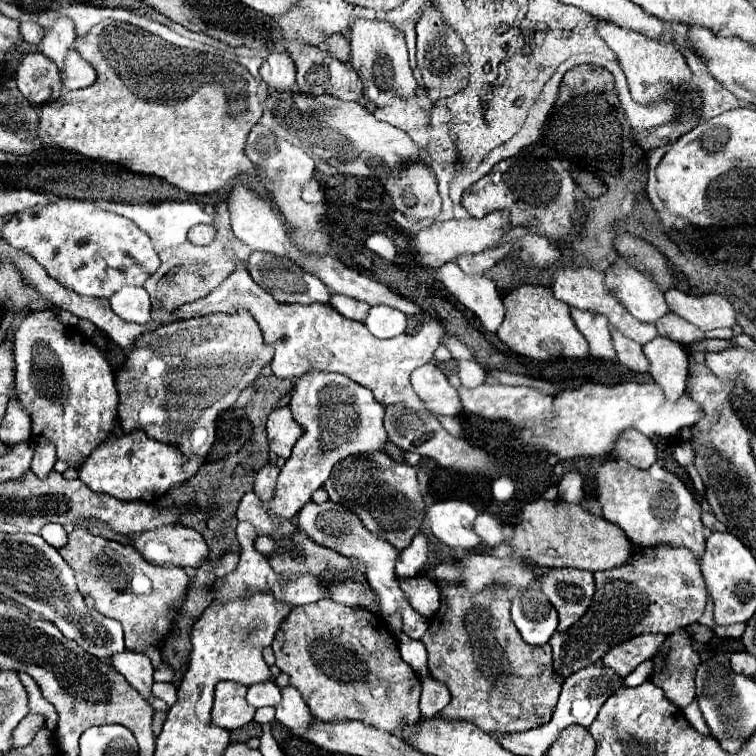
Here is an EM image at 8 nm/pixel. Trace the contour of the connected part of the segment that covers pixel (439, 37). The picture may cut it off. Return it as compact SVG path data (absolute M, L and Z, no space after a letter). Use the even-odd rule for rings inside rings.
M436 6L428 8L422 14L416 32L418 32L416 58L420 72L424 76L424 88L428 92L428 98L432 102L438 102L442 98L456 94L468 82L468 58L464 58L464 42L460 42L460 36L442 20L442 14L440 10L436 10Z

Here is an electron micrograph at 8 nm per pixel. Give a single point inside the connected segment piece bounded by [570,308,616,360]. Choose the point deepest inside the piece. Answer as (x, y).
(595, 328)

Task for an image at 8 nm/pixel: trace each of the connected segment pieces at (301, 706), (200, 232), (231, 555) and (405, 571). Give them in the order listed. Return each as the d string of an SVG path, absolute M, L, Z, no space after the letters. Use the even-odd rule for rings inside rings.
M292 686L284 688L284 698L280 706L276 706L276 720L300 736L306 734L306 730L312 724L310 708Z
M198 224L194 228L190 228L188 232L188 240L192 244L198 244L198 246L208 246L216 236L216 230L214 226L208 226L208 224Z
M228 552L228 554L224 554L224 556L214 564L216 580L222 580L222 578L228 576L230 572L234 572L236 566L238 566L238 560L240 560L240 554L238 554L238 552Z
M420 532L412 540L412 544L398 554L396 576L416 576L424 568L426 560L428 560L428 544L426 536Z

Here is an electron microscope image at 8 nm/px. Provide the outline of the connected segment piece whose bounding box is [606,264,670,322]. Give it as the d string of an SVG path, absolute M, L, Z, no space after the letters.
M612 264L606 270L606 282L616 292L620 302L642 322L656 322L668 314L668 304L658 286L642 272L628 264Z

